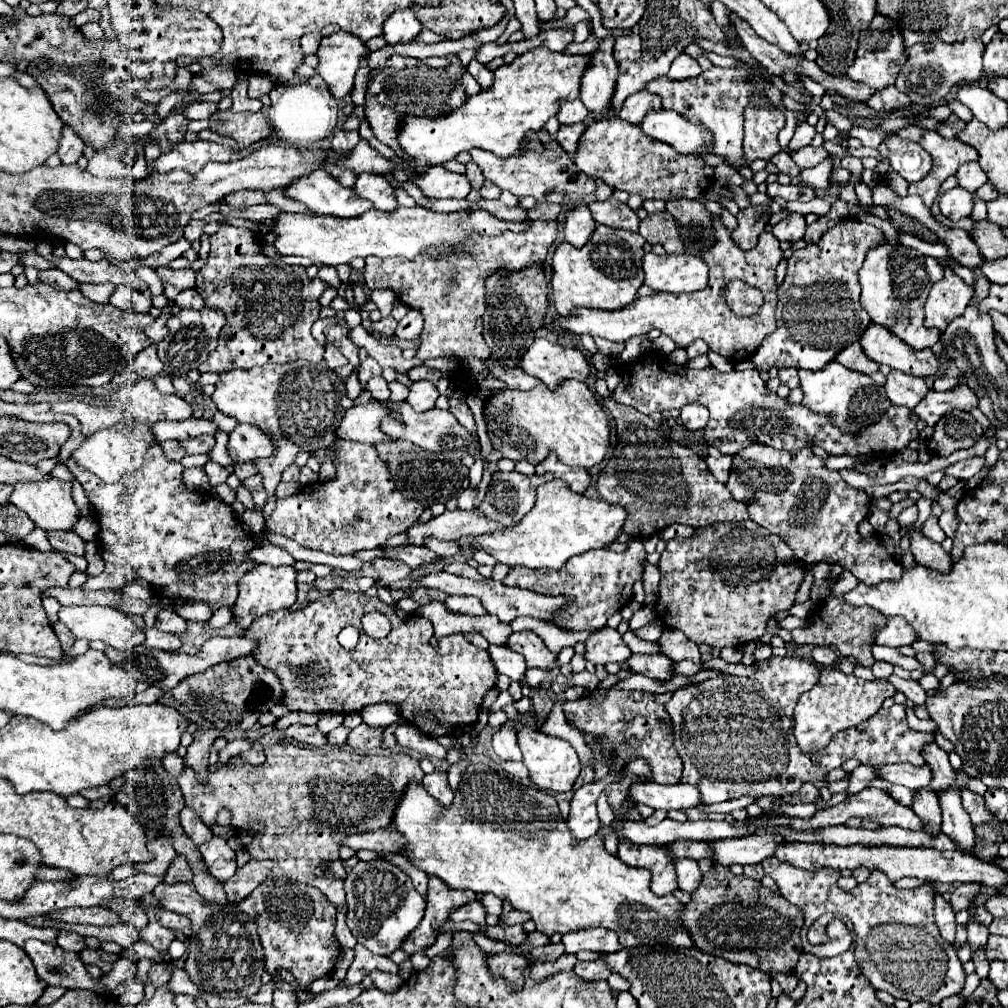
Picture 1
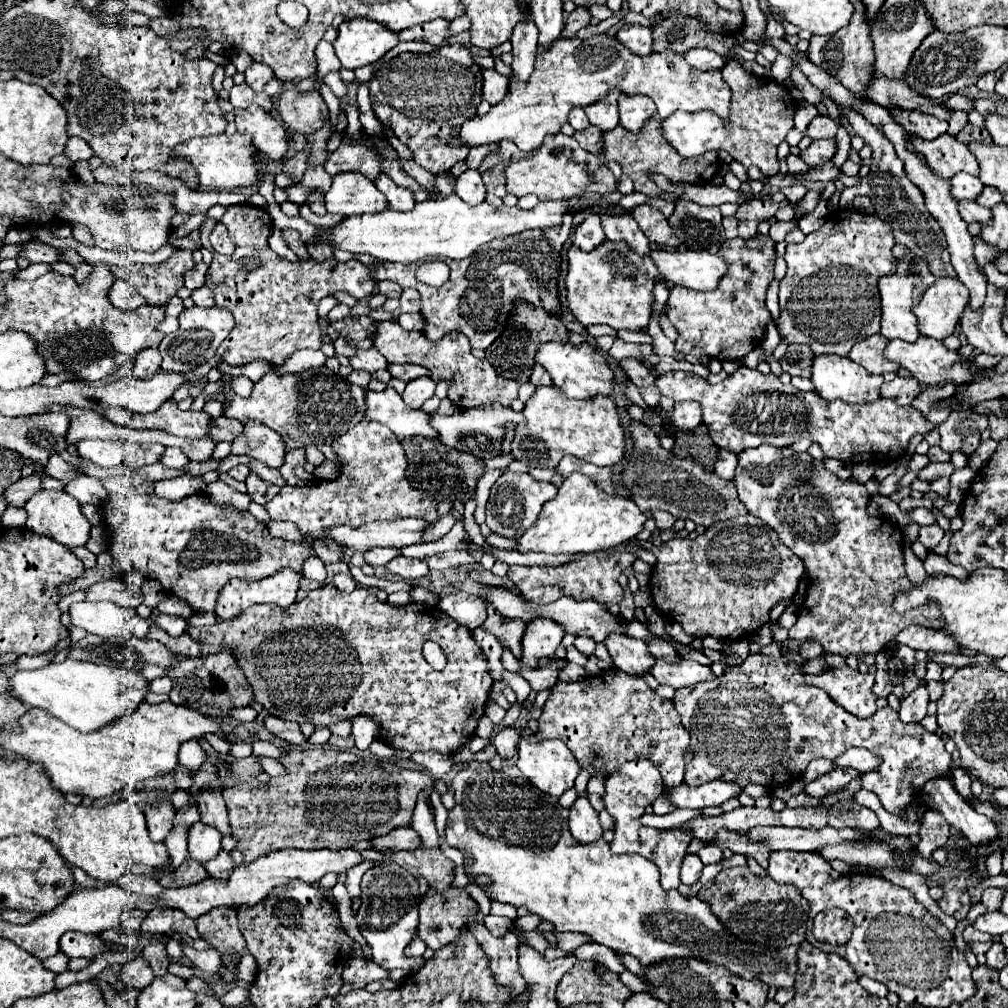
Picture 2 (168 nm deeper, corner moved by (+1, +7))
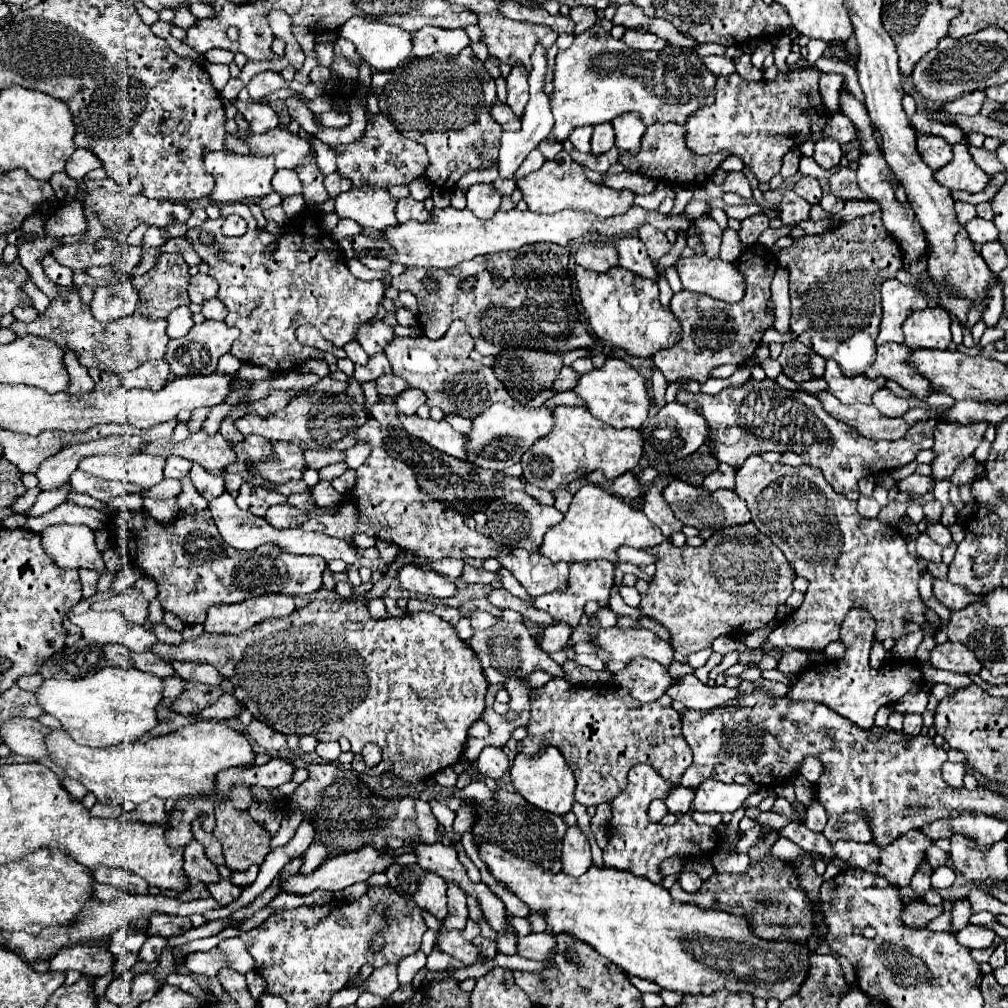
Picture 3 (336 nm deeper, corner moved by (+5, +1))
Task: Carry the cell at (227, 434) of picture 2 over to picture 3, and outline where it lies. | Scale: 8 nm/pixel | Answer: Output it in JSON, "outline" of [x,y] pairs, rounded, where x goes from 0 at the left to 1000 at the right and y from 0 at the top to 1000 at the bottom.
{"outline":[[[248,432],[240,439],[230,439],[228,443],[234,447],[238,459],[256,459],[256,455],[270,455],[272,453],[270,439],[266,436],[256,434],[256,432]]]}

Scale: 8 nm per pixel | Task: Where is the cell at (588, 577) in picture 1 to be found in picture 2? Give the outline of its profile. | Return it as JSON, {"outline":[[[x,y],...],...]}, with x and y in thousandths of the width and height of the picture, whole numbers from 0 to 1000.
{"outline":[[[623,547],[605,549],[599,555],[593,555],[589,549],[577,549],[577,551],[571,551],[569,557],[556,561],[556,563],[508,561],[504,564],[504,572],[506,572],[506,576],[510,576],[510,580],[514,580],[516,588],[530,598],[546,598],[546,596],[550,596],[562,588],[567,588],[567,590],[581,590],[581,594],[589,594],[601,602],[605,598],[615,598],[619,594],[619,584],[615,582],[613,572],[629,557],[631,557],[631,553]]]}

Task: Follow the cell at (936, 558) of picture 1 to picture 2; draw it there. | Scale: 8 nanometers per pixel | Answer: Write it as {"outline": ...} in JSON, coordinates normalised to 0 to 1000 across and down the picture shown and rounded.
{"outline":[[[921,547],[919,555],[917,555],[917,564],[921,570],[925,568],[937,568],[937,570],[944,570],[944,572],[952,572],[952,574],[958,574],[958,564],[950,563],[950,561],[944,561],[937,551],[931,551],[927,547]]]}

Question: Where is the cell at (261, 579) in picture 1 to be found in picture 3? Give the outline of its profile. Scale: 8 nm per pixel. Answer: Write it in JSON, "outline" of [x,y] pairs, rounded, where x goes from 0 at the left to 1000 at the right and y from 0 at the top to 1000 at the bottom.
{"outline":[[[260,590],[232,600],[212,600],[202,616],[204,628],[238,630],[252,618],[260,618],[272,612],[286,612],[292,606],[292,594],[288,590]]]}

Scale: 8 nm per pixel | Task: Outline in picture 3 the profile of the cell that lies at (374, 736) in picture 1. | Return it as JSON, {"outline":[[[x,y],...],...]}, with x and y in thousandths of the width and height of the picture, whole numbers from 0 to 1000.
{"outline":[[[317,735],[317,737],[313,739],[312,747],[313,747],[317,753],[321,753],[321,755],[333,755],[335,749],[337,749],[337,739],[331,737],[331,735],[327,735],[327,737],[319,737],[319,735]]]}

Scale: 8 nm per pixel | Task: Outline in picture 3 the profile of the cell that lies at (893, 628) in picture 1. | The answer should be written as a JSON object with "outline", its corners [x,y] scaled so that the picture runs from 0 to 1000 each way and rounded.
{"outline":[[[938,636],[937,640],[929,640],[925,644],[923,658],[929,664],[946,666],[954,670],[962,670],[962,668],[970,670],[974,664],[974,658],[962,644],[958,644],[954,638],[944,638],[944,636]]]}

